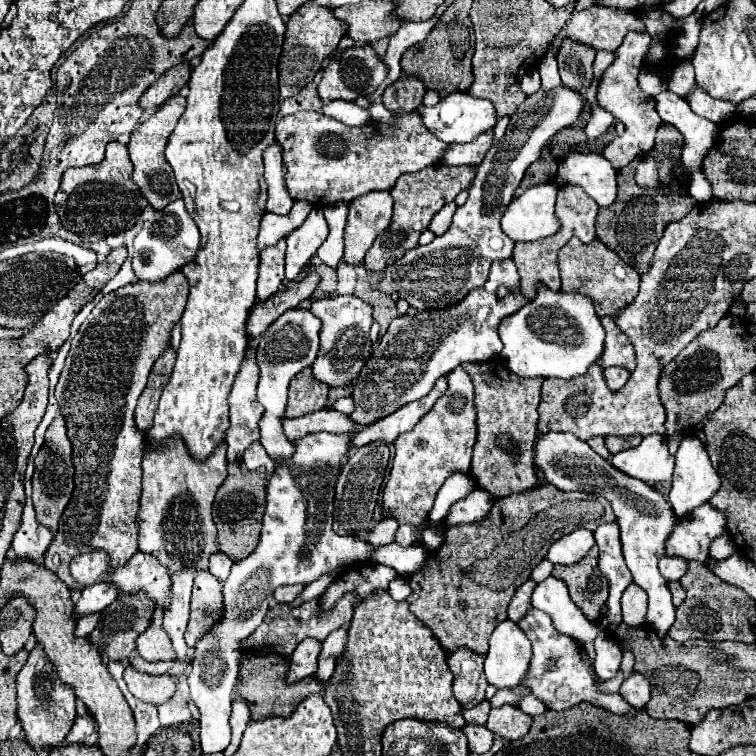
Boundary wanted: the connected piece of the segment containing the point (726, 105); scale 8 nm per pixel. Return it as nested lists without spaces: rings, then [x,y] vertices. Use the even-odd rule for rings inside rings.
[[[694,87],[688,95],[686,95],[686,101],[690,105],[690,109],[696,113],[696,115],[702,115],[714,123],[722,123],[730,117],[734,117],[736,113],[736,105],[730,103],[730,101],[722,101],[722,99],[714,99],[710,97],[704,89],[700,87]]]

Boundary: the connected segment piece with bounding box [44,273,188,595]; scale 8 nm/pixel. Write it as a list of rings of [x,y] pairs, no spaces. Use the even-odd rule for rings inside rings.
[[[172,273],[172,277],[168,277],[168,281],[160,281],[160,285],[148,285],[148,283],[130,283],[114,293],[108,293],[102,297],[102,301],[94,307],[94,311],[90,313],[90,317],[84,321],[84,325],[80,327],[78,335],[72,339],[72,347],[68,351],[68,357],[66,357],[66,365],[60,373],[60,379],[58,379],[58,385],[56,385],[56,399],[58,399],[58,405],[60,405],[60,413],[64,415],[66,419],[66,425],[68,425],[68,437],[72,441],[72,449],[74,449],[74,467],[76,467],[76,477],[74,477],[74,483],[76,483],[76,489],[72,493],[72,501],[68,503],[68,507],[64,509],[62,513],[62,519],[60,519],[60,529],[54,537],[54,541],[50,543],[46,555],[44,555],[44,567],[50,569],[52,573],[56,573],[56,577],[60,581],[64,581],[68,585],[70,591],[78,593],[84,589],[82,585],[78,585],[72,575],[70,575],[70,561],[72,557],[84,553],[84,551],[96,551],[96,549],[102,549],[108,553],[110,557],[110,569],[118,569],[122,565],[128,563],[128,559],[132,557],[132,553],[138,553],[138,511],[140,511],[140,495],[142,495],[142,489],[140,489],[140,483],[142,483],[142,473],[140,473],[140,463],[142,463],[142,455],[144,455],[144,449],[146,449],[146,437],[144,433],[140,433],[136,429],[136,423],[134,423],[134,409],[136,409],[136,401],[140,397],[140,393],[144,391],[146,387],[146,379],[150,375],[150,369],[152,365],[156,363],[156,359],[168,349],[168,343],[170,343],[170,335],[172,335],[172,329],[174,325],[180,321],[182,313],[184,313],[184,305],[186,305],[186,299],[188,299],[188,283],[184,281],[184,275],[182,273]]]

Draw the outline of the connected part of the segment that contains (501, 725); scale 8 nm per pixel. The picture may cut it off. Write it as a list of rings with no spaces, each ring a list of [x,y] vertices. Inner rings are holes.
[[[504,705],[504,707],[498,707],[498,709],[490,711],[486,727],[498,737],[514,741],[514,739],[520,739],[528,733],[530,723],[532,723],[530,715],[522,713],[514,705]]]

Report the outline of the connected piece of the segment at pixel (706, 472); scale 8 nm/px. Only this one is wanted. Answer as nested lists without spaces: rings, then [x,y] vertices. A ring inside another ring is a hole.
[[[694,435],[683,438],[676,451],[675,460],[674,481],[672,481],[672,489],[670,489],[668,499],[670,499],[674,515],[684,517],[692,509],[704,505],[708,501],[708,497],[712,497],[716,493],[716,489],[720,487],[720,477],[716,477],[716,471],[712,469],[712,463],[708,459],[708,453],[706,453],[704,445]]]

